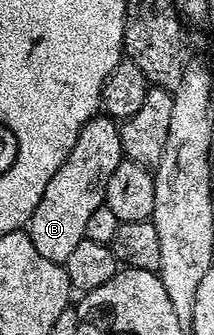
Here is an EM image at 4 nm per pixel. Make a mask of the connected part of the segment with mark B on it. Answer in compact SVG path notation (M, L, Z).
M105 114L93 116L80 130L76 146L64 158L60 170L52 174L52 182L44 186L44 198L40 198L40 206L30 219L28 235L44 258L65 265L68 254L86 239L88 217L105 205L108 178L112 178L112 170L120 166L122 159L121 127Z

